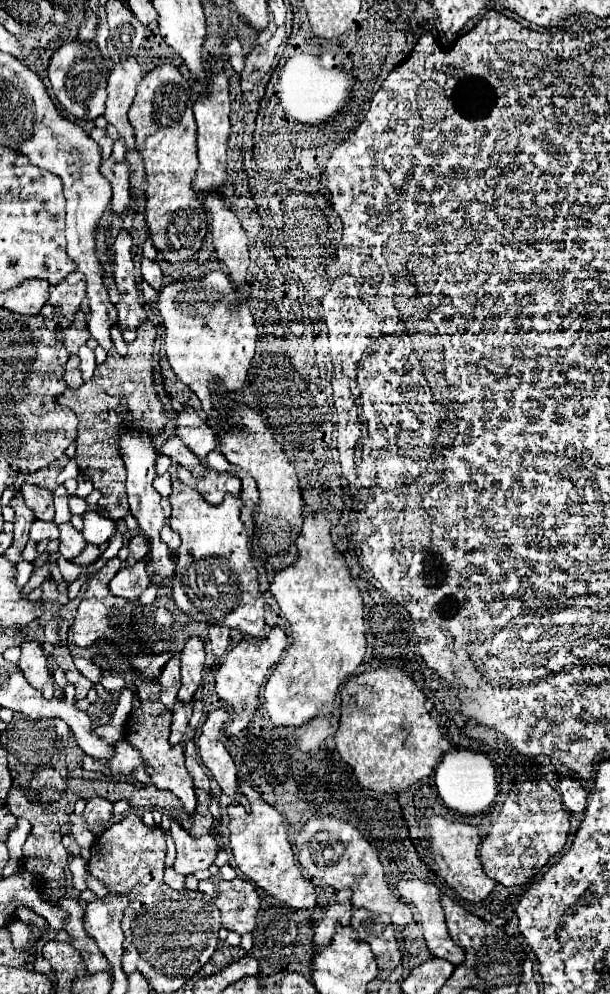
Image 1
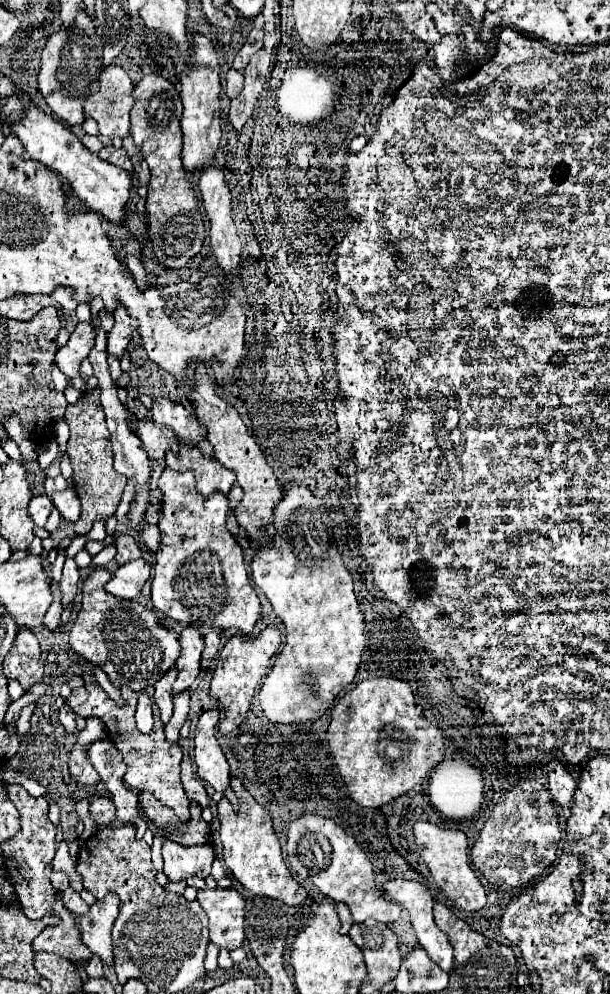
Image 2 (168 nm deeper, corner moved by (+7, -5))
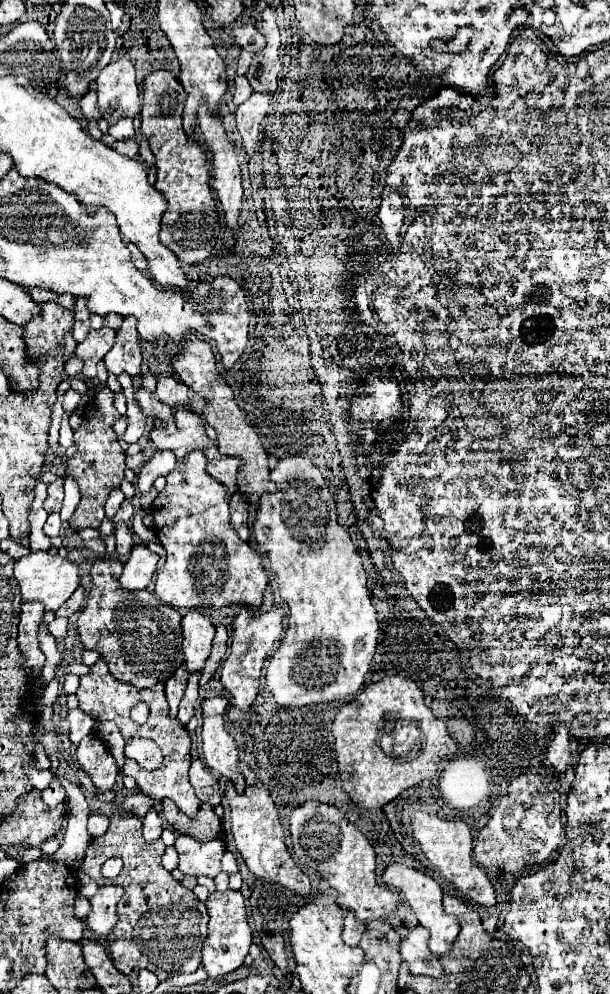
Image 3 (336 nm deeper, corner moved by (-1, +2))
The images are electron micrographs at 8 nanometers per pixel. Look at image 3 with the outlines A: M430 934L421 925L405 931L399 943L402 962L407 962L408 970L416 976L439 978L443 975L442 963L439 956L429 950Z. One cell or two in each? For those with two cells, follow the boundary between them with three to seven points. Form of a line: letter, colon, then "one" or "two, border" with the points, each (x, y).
A: one

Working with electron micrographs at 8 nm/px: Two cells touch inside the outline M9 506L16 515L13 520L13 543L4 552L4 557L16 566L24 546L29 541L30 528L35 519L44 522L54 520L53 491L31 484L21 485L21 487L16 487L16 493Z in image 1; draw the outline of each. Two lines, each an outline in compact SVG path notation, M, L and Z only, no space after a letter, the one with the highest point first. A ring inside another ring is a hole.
M21 485L21 493L26 505L34 511L40 521L50 522L55 517L55 506L53 502L53 491L31 485Z
M16 487L16 493L14 493L9 506L14 510L16 515L13 520L13 543L12 546L4 552L4 557L16 566L18 560L21 558L20 554L24 550L24 546L26 546L26 543L29 541L29 532L32 523L34 523L37 517L34 511L26 505L21 493L21 487Z

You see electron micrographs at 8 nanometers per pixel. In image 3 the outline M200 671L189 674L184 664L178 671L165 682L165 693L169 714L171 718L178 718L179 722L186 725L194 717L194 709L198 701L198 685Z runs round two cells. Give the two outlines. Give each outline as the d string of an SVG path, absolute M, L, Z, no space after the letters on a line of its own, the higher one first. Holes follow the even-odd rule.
M184 664L178 667L178 671L165 682L165 693L169 714L171 718L177 718L180 701L187 688L190 674Z
M200 671L190 674L187 688L185 688L185 693L180 701L177 718L183 726L190 721L191 717L194 717L194 709L198 701L198 690L200 688L199 680Z

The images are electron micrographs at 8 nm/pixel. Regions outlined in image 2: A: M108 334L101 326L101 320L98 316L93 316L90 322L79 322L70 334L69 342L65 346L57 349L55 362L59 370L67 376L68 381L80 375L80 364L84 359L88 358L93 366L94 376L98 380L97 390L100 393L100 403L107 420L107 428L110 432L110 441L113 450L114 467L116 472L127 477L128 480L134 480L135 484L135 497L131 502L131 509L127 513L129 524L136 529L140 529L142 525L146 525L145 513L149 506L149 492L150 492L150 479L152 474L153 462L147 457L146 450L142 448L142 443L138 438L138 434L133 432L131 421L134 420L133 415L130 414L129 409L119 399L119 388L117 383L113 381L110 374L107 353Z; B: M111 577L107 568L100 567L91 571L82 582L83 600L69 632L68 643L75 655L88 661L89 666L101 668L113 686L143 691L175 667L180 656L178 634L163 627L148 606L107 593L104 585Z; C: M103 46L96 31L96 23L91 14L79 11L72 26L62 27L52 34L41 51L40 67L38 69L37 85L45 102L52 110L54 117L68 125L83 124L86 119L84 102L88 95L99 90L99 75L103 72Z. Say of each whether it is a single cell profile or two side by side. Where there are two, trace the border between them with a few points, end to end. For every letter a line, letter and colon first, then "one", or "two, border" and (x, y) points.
A: two, border (90, 322), (95, 334), (94, 343), (87, 355), (88, 357)
B: one
C: one

